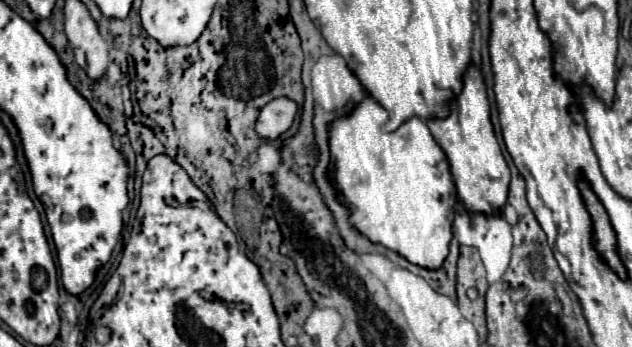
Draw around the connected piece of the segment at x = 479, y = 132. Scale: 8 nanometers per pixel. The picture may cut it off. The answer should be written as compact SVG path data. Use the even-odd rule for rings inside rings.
M470 66L464 74L462 94L456 96L456 100L450 104L450 116L442 120L428 120L426 124L450 162L450 170L456 182L456 194L466 212L500 214L508 198L510 170L494 136L482 74L474 66Z

